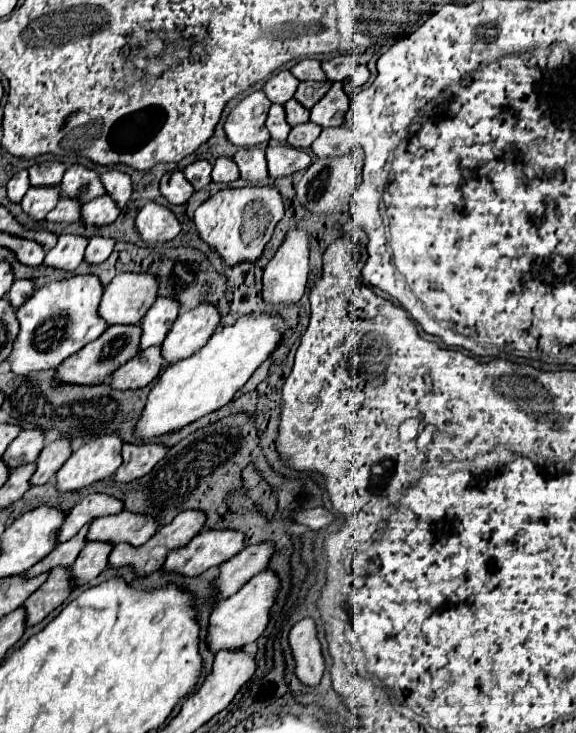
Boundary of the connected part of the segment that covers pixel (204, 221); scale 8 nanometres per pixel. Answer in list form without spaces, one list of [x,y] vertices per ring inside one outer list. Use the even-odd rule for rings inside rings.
[[[244,186],[224,188],[202,202],[194,212],[198,234],[204,242],[216,248],[216,252],[228,262],[238,264],[242,260],[256,262],[268,244],[274,226],[284,216],[284,202],[274,186]]]

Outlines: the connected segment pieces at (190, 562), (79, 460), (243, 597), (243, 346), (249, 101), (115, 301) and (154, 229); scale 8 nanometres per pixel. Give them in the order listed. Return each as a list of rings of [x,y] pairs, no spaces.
[[[224,528],[224,530],[202,530],[200,534],[196,534],[192,538],[192,542],[184,548],[174,548],[168,558],[166,564],[162,566],[168,572],[178,572],[184,576],[198,576],[202,572],[206,572],[212,566],[220,566],[222,562],[226,562],[228,558],[232,558],[234,554],[238,554],[244,548],[244,534],[236,532],[232,528]]]
[[[118,432],[88,440],[88,444],[74,450],[66,464],[56,472],[58,490],[80,490],[84,486],[90,486],[92,482],[114,476],[114,472],[122,464],[120,448],[122,438]]]
[[[262,570],[258,572],[250,582],[246,582],[236,594],[232,594],[230,598],[226,598],[224,602],[218,602],[212,616],[210,616],[210,628],[208,628],[208,644],[214,652],[218,652],[220,648],[228,648],[228,650],[236,650],[242,648],[246,644],[256,642],[256,638],[262,636],[262,632],[266,630],[268,622],[270,622],[270,612],[278,600],[282,582],[276,576],[276,572]]]
[[[254,312],[238,318],[232,326],[222,326],[216,330],[202,350],[168,366],[162,372],[158,384],[150,390],[146,408],[136,424],[138,438],[158,438],[228,404],[248,382],[252,372],[276,350],[286,330],[288,324],[280,314]]]
[[[252,92],[242,98],[226,118],[224,132],[228,140],[242,148],[270,140],[270,134],[264,126],[270,104],[272,102],[266,98],[264,92]]]
[[[124,272],[104,288],[100,316],[108,324],[140,324],[156,298],[156,280],[152,276]]]
[[[148,202],[136,216],[136,230],[146,242],[170,242],[182,226],[170,208]]]

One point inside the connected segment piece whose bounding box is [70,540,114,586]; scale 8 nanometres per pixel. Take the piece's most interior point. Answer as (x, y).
(92, 560)

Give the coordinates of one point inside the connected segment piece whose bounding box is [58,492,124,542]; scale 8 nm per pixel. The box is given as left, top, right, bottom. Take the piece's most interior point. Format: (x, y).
(98, 504)

